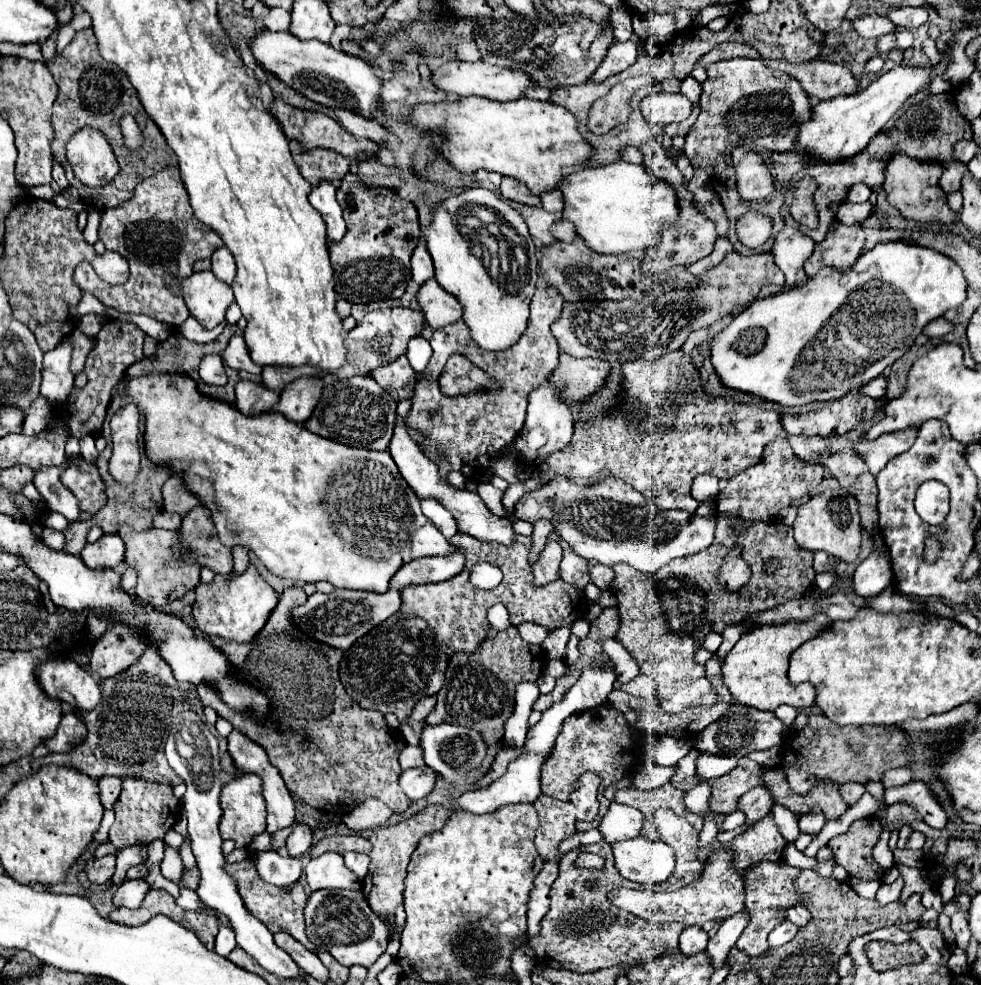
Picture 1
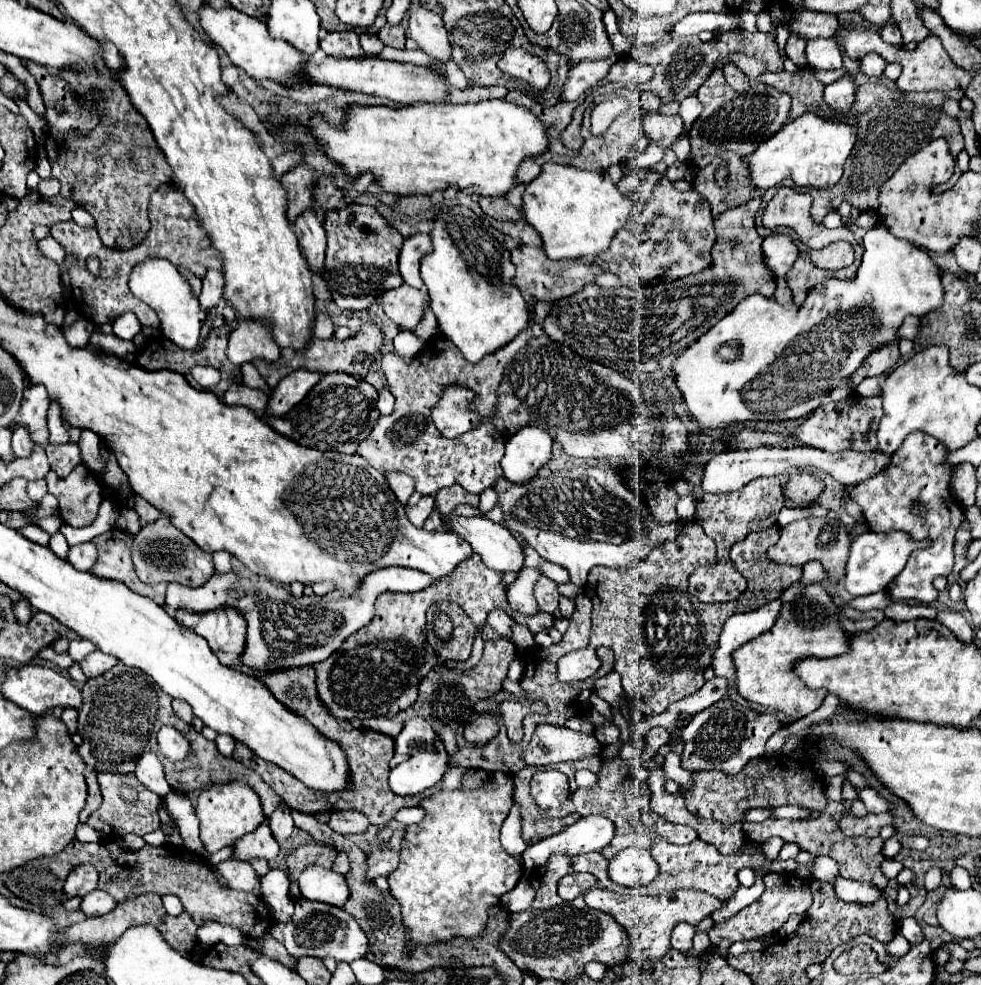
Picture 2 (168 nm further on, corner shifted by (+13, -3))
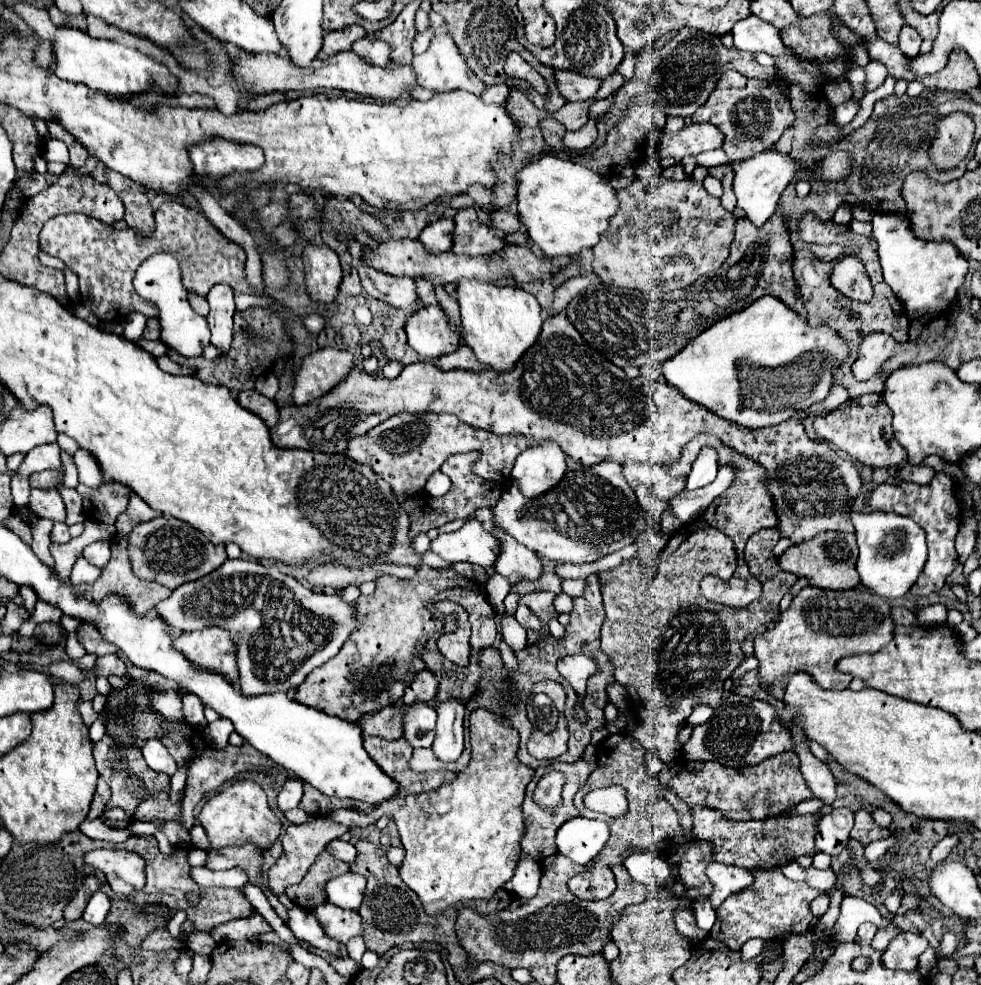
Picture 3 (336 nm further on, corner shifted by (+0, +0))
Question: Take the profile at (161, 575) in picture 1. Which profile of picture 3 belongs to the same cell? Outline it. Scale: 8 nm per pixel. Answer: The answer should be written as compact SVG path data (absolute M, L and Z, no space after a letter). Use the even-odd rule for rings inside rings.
M126 536L114 538L110 542L112 558L102 568L102 576L92 584L92 600L102 602L106 596L116 594L116 596L122 596L136 614L146 614L160 600L164 600L168 592L172 590L156 582L136 580L136 576L132 576L132 566L128 564L126 544L128 544Z

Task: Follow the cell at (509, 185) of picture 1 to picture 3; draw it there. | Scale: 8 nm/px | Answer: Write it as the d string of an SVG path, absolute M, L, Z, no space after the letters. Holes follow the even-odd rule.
M496 210L490 214L490 228L502 230L504 234L514 234L520 228L520 220L510 210Z

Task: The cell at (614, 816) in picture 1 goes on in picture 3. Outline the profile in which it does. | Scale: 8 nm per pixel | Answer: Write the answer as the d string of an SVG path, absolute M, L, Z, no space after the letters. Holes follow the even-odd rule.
M572 818L564 822L556 832L558 852L568 856L576 864L588 864L608 842L610 830L602 820Z

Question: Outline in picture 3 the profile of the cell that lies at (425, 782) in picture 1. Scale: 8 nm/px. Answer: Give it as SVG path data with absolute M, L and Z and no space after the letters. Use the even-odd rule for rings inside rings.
M458 698L444 700L436 704L438 722L436 722L436 740L432 744L434 754L444 762L454 762L464 750L464 702Z

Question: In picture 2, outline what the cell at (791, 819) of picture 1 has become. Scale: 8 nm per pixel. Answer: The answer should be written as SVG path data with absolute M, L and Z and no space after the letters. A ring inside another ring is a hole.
M771 837L771 839L767 839L767 841L763 843L763 853L767 855L767 859L777 859L777 855L779 855L783 843L785 843L785 841L779 839L779 837Z

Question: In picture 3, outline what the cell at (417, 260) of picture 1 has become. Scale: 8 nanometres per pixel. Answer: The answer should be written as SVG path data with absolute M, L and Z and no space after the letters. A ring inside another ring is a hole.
M440 218L422 230L420 242L428 252L448 252L452 248L452 234L454 234L454 220Z

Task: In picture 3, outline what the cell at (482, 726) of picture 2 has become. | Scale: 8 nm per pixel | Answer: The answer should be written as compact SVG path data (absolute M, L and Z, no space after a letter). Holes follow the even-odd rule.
M474 710L470 714L470 742L472 742L472 758L466 770L456 774L456 780L450 784L442 784L436 790L422 794L408 794L398 800L381 803L370 814L357 809L342 808L328 815L332 821L343 824L350 829L364 828L374 824L383 814L392 816L398 826L400 842L404 846L404 862L400 866L400 878L408 888L412 888L426 914L436 916L446 908L468 902L474 898L490 898L498 888L502 888L516 870L520 858L520 840L524 836L524 788L534 776L534 770L524 766L518 760L518 732L512 726L500 724L490 712Z

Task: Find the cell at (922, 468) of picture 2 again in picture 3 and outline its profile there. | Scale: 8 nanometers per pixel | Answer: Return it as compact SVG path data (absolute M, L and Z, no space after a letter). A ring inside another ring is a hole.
M936 474L932 482L920 486L912 482L900 482L896 486L892 484L880 484L872 490L868 504L874 510L882 512L896 512L900 516L912 518L916 524L920 524L926 532L928 540L928 562L924 572L920 574L918 582L912 586L912 596L930 596L934 592L940 592L944 586L944 580L950 576L950 572L956 566L956 550L954 550L954 538L960 528L960 502L958 502L958 484L946 476L946 474Z

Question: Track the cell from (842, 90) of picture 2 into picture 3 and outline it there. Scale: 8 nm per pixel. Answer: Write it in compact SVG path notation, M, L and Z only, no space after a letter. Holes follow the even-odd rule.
M852 100L842 102L840 106L834 108L834 124L836 124L836 126L846 126L846 124L856 116L858 108L860 108L858 102L852 102Z

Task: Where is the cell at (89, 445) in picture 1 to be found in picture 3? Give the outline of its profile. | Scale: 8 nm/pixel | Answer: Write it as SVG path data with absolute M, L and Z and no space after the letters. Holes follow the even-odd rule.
M58 434L58 440L56 440L56 442L58 442L60 450L62 450L62 452L66 452L68 456L70 456L70 454L74 454L74 452L78 450L78 444L76 444L70 436L66 436L66 434Z

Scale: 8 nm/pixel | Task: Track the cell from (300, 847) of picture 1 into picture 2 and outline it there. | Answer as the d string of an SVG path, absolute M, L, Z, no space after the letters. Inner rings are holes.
M281 807L269 819L271 819L271 831L273 831L275 841L277 843L287 843L289 837L293 835L293 831L295 831L295 823L291 819L289 809L287 807Z

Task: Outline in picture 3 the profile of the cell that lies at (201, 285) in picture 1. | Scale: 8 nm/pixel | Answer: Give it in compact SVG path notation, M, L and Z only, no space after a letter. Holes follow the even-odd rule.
M152 254L148 260L142 262L142 266L136 270L136 276L134 276L134 288L136 292L154 302L158 306L158 320L160 320L160 328L162 328L162 334L160 334L160 340L180 352L180 356L184 358L196 358L196 356L202 356L204 348L210 344L210 332L208 332L208 324L206 324L206 318L198 316L190 302L188 302L188 294L186 294L186 288L182 286L180 282L180 270L178 270L178 264L176 264L176 258L174 256L168 256L168 254Z

